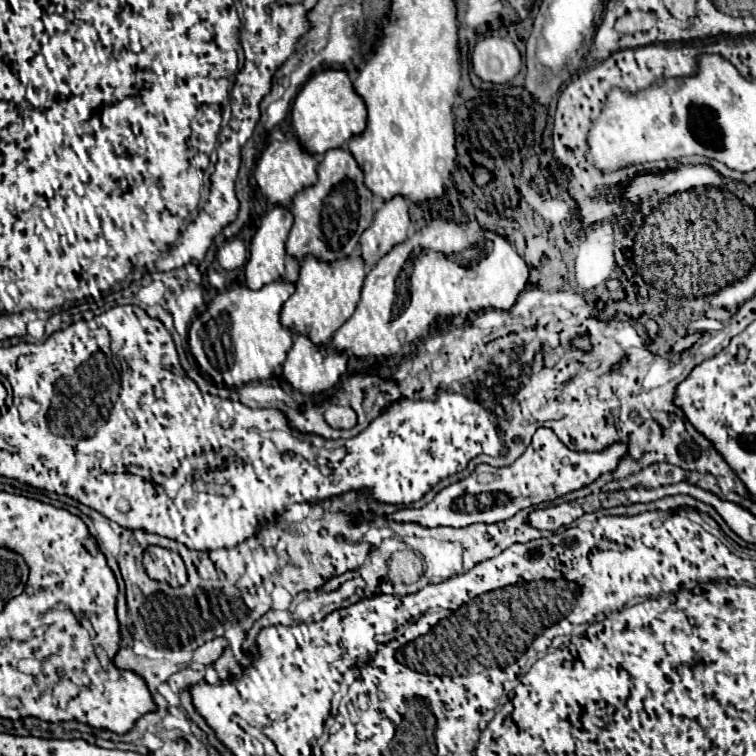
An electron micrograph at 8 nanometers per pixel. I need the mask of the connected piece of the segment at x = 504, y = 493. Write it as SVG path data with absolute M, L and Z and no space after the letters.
M538 428L526 452L512 466L494 468L488 464L480 464L468 478L438 492L436 498L424 508L420 510L404 508L388 518L396 522L418 522L428 528L434 526L462 528L474 522L484 522L484 524L502 522L512 518L516 512L524 508L538 506L542 502L552 502L568 492L592 484L602 474L616 470L620 458L624 458L626 452L628 446L624 446L624 442L614 442L612 446L606 446L604 450L598 452L574 452L566 448L550 428Z

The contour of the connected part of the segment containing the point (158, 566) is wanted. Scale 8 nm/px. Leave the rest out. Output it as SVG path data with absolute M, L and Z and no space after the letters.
M150 546L142 554L144 568L152 580L166 582L170 586L184 586L188 582L186 566L178 552L170 552L160 546Z

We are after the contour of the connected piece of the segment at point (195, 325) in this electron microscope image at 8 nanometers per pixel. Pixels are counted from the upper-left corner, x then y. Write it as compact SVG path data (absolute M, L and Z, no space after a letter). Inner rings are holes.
M284 278L252 290L244 284L230 284L224 292L216 294L208 308L198 314L190 326L190 350L204 372L216 382L226 382L228 386L242 386L252 380L268 380L278 376L286 354L292 346L292 330L284 330L280 322L280 310L284 302L292 296L294 284ZM228 326L232 352L228 358Z

